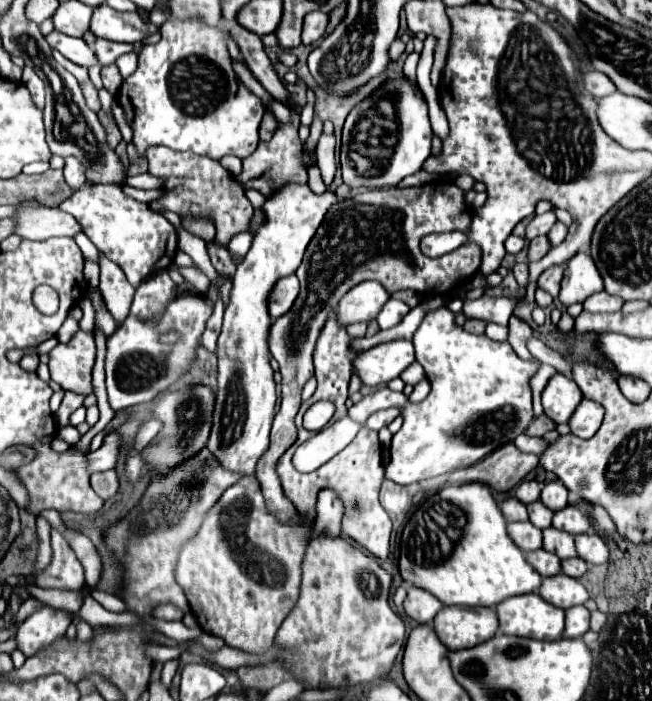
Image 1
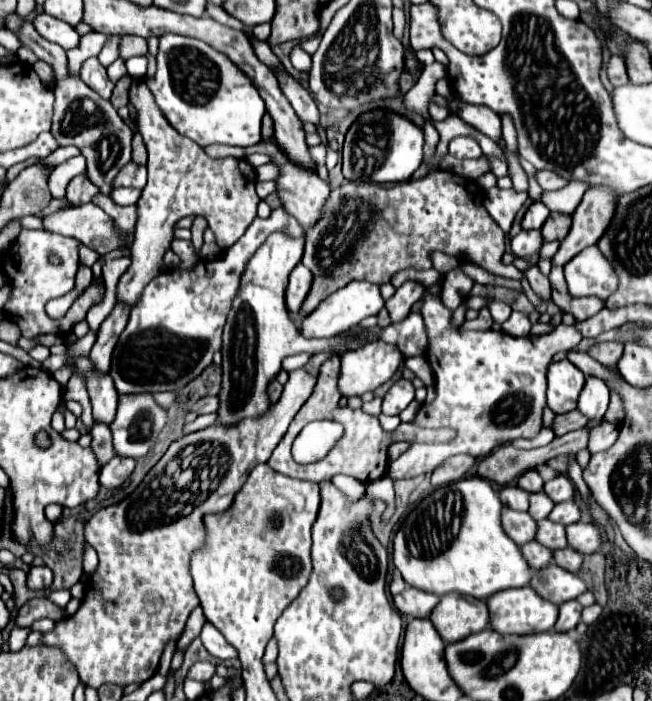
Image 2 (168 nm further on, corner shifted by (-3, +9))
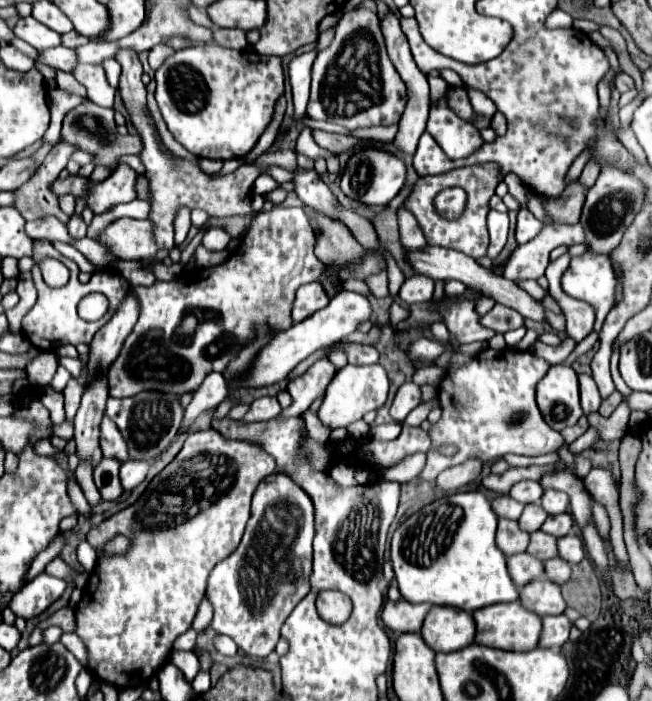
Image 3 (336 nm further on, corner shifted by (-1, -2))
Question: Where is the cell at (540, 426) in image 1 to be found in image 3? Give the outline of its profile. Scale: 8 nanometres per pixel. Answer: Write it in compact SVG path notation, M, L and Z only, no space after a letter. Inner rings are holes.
M582 417L574 427L568 427L568 429L564 429L562 431L562 435L564 435L564 441L570 445L574 439L578 439L586 429L588 429L590 425L588 425L588 419L586 417Z

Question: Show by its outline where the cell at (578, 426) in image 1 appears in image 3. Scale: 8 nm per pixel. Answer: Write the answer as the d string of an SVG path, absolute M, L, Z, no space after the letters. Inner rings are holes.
M578 375L578 381L580 381L580 401L582 401L582 409L584 409L584 415L592 413L592 411L598 411L600 409L600 393L598 393L598 387L594 383L594 379L590 375Z

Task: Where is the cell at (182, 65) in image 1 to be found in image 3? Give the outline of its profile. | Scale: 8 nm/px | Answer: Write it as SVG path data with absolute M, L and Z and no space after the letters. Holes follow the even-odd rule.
M216 43L196 45L176 51L164 61L156 71L156 103L160 113L174 135L174 139L184 145L198 159L242 159L266 131L274 117L274 105L284 95L284 71L282 57L262 57L256 51L236 51L226 49Z

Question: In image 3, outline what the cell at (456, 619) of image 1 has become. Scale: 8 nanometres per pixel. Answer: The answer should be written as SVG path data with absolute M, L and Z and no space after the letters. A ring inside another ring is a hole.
M434 605L422 625L422 639L436 653L458 651L474 641L476 625L470 613L456 607Z

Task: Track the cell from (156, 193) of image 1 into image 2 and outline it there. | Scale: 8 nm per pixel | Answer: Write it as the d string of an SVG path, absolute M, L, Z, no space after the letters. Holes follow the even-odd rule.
M114 188L112 194L116 204L120 206L130 206L130 204L136 204L138 198L140 198L140 190L138 188Z

